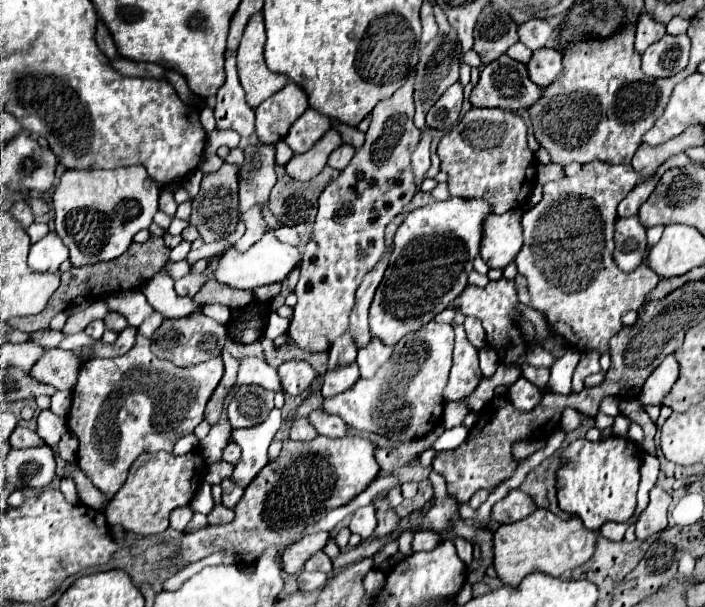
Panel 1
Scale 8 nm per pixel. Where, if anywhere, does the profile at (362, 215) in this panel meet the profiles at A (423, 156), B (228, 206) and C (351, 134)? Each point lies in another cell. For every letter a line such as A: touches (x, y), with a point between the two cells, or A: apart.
A: touches (410, 163)
B: apart
C: touches (363, 142)

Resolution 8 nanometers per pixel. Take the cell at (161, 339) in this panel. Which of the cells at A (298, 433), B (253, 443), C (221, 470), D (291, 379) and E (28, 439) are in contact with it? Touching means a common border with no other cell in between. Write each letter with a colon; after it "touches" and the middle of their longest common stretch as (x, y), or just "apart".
A: apart
B: apart
C: apart
D: apart
E: apart

